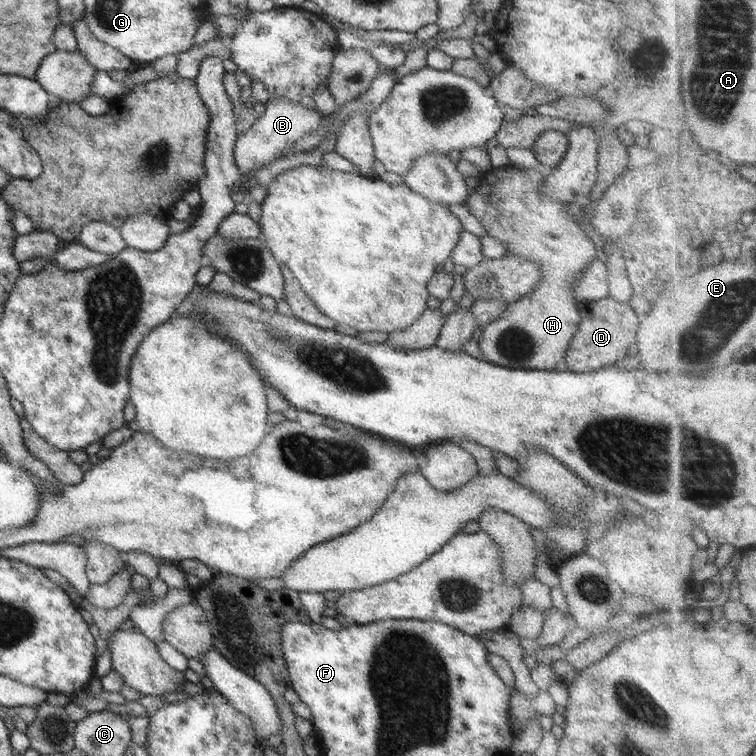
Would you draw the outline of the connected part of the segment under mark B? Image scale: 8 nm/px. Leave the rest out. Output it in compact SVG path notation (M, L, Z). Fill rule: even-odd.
M271 98L262 116L258 116L250 128L238 133L234 147L235 163L248 180L251 174L260 168L269 166L276 158L280 158L285 150L289 150L311 130L316 130L322 113L314 108L306 108L287 98Z

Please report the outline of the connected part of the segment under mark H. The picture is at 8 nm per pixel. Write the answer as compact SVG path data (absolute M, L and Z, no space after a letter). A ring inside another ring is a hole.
M506 166L490 169L481 173L481 182L469 193L466 206L482 224L487 236L499 240L506 247L507 255L516 255L522 259L533 260L539 264L542 280L532 294L526 294L516 303L507 305L501 316L490 324L485 324L483 337L479 340L480 352L485 361L492 365L503 366L514 370L553 370L562 366L572 337L581 322L580 300L574 295L574 283L580 279L580 272L597 258L596 246L582 230L584 215L577 220L564 210L566 203L554 200L541 191L542 174L536 169L522 169L518 166Z

